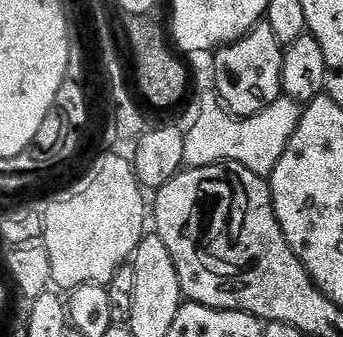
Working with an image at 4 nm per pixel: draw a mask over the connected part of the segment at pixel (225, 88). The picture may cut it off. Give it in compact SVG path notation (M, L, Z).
M265 20L258 23L249 34L232 44L221 47L213 55L214 86L219 98L230 113L238 118L259 114L264 108L283 97L282 56L284 47L276 40L272 28Z

